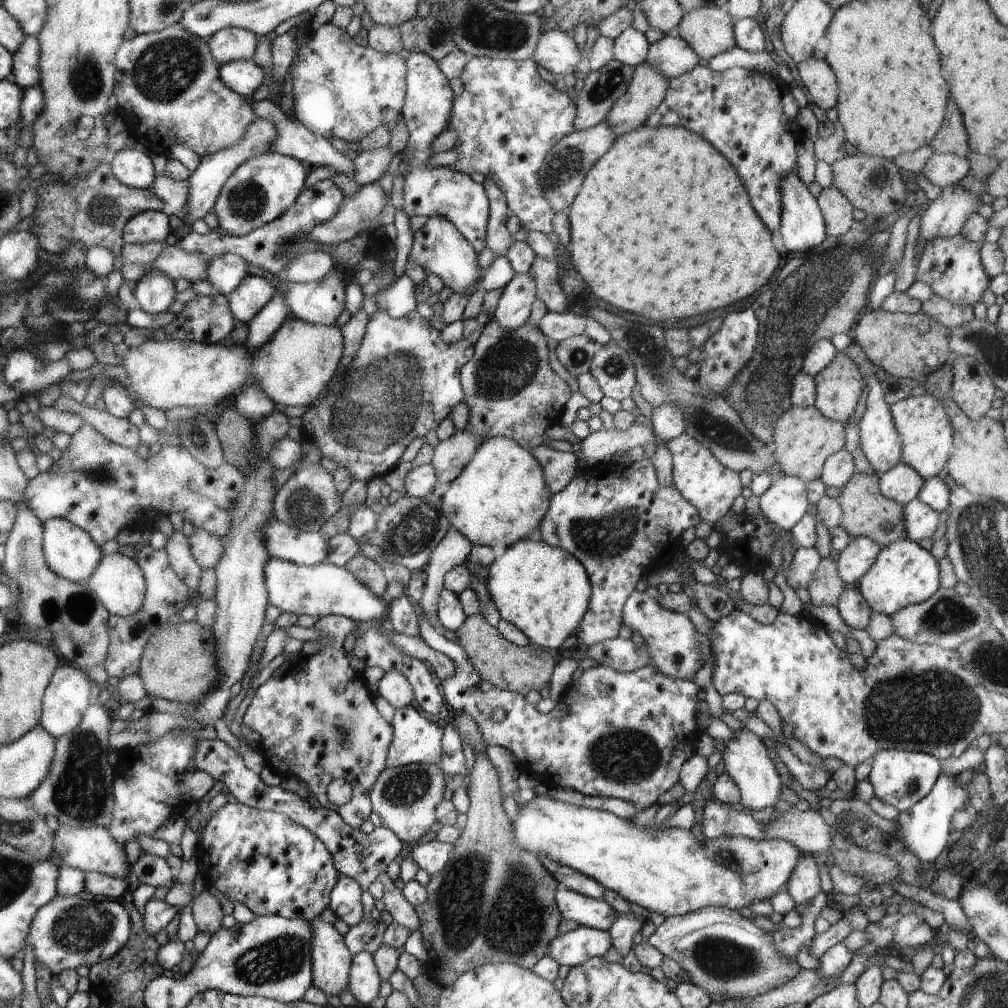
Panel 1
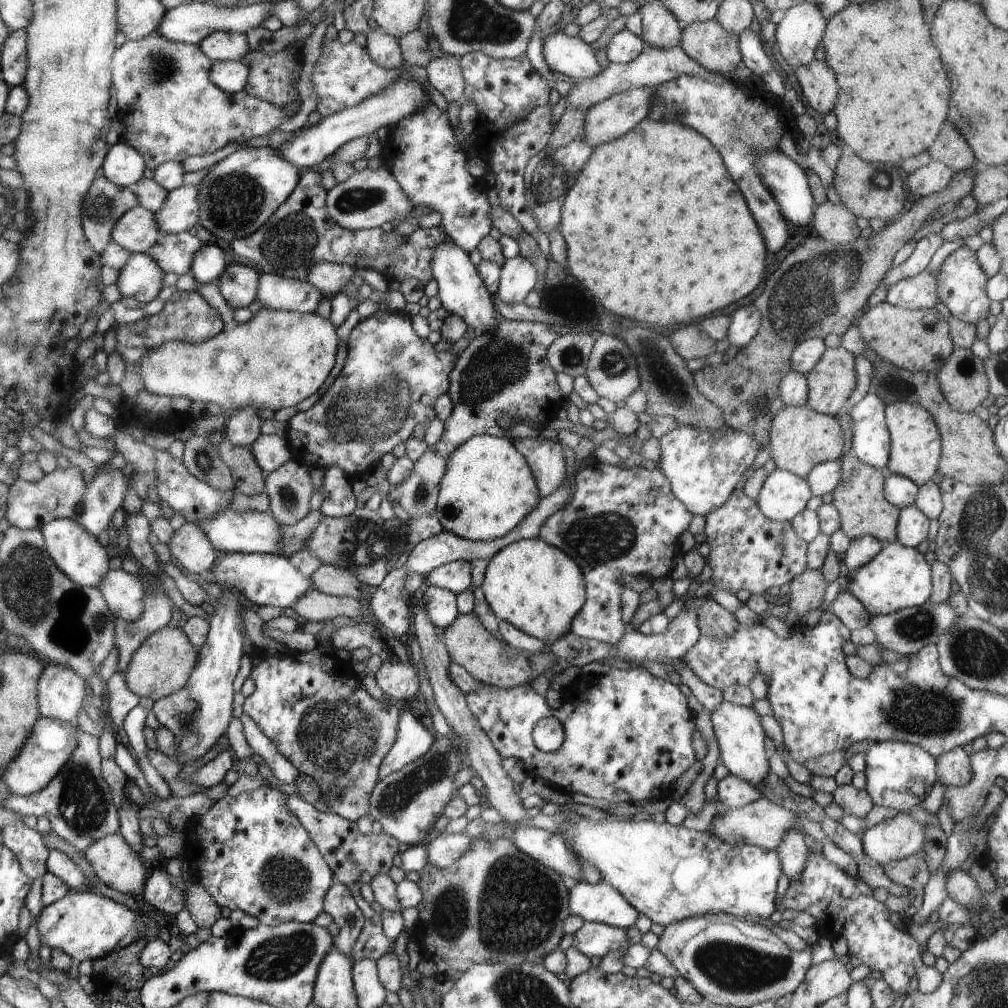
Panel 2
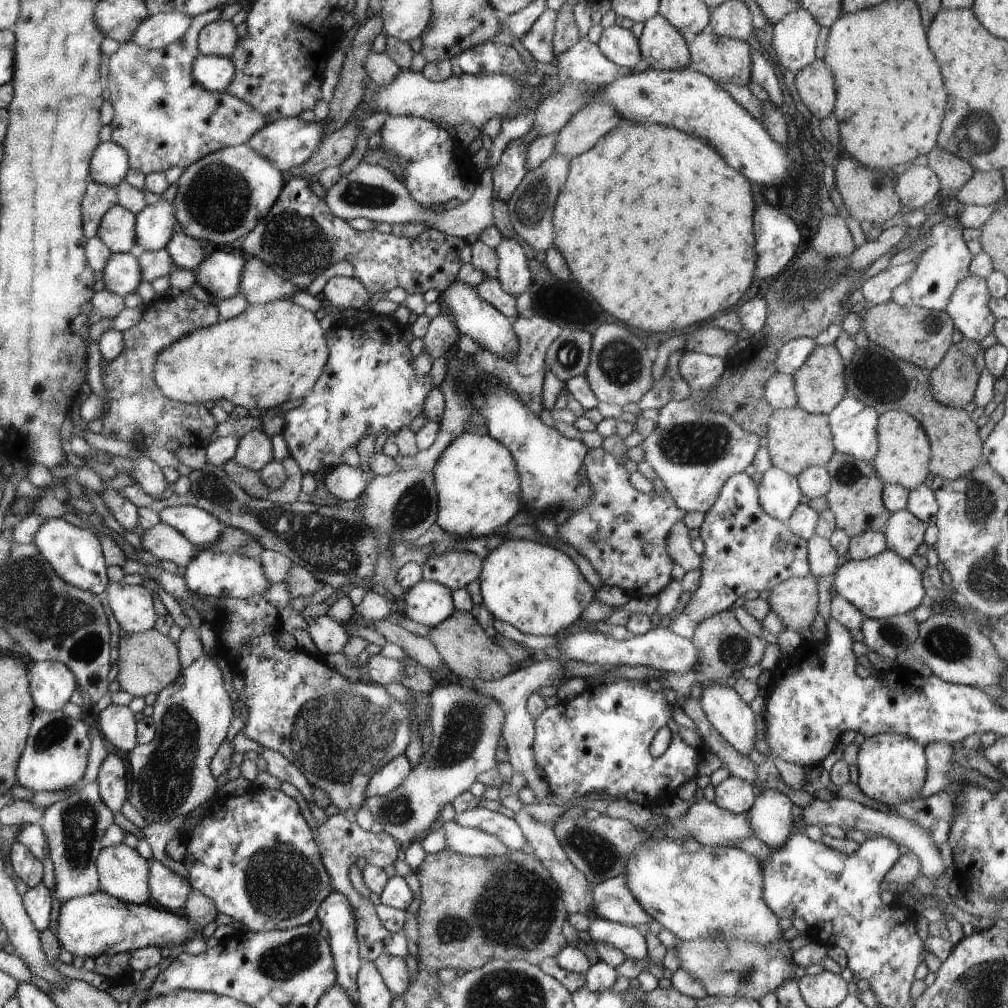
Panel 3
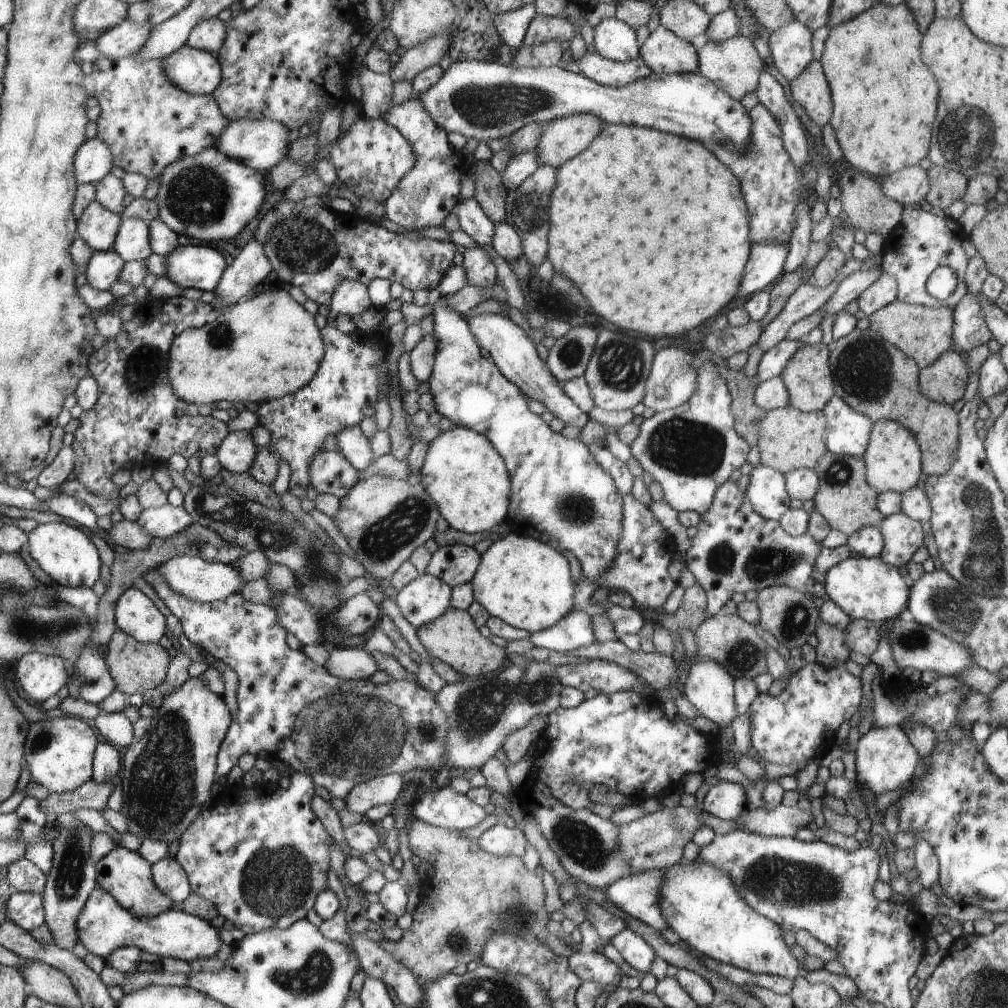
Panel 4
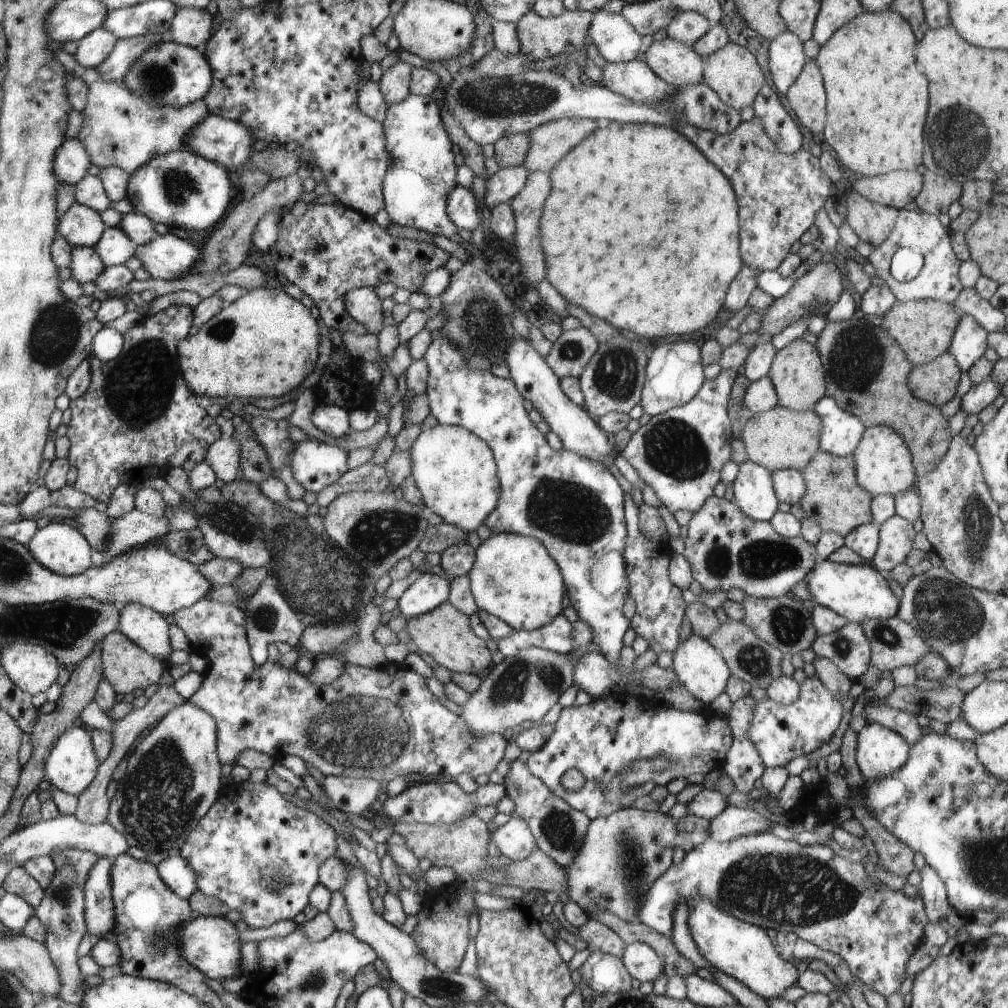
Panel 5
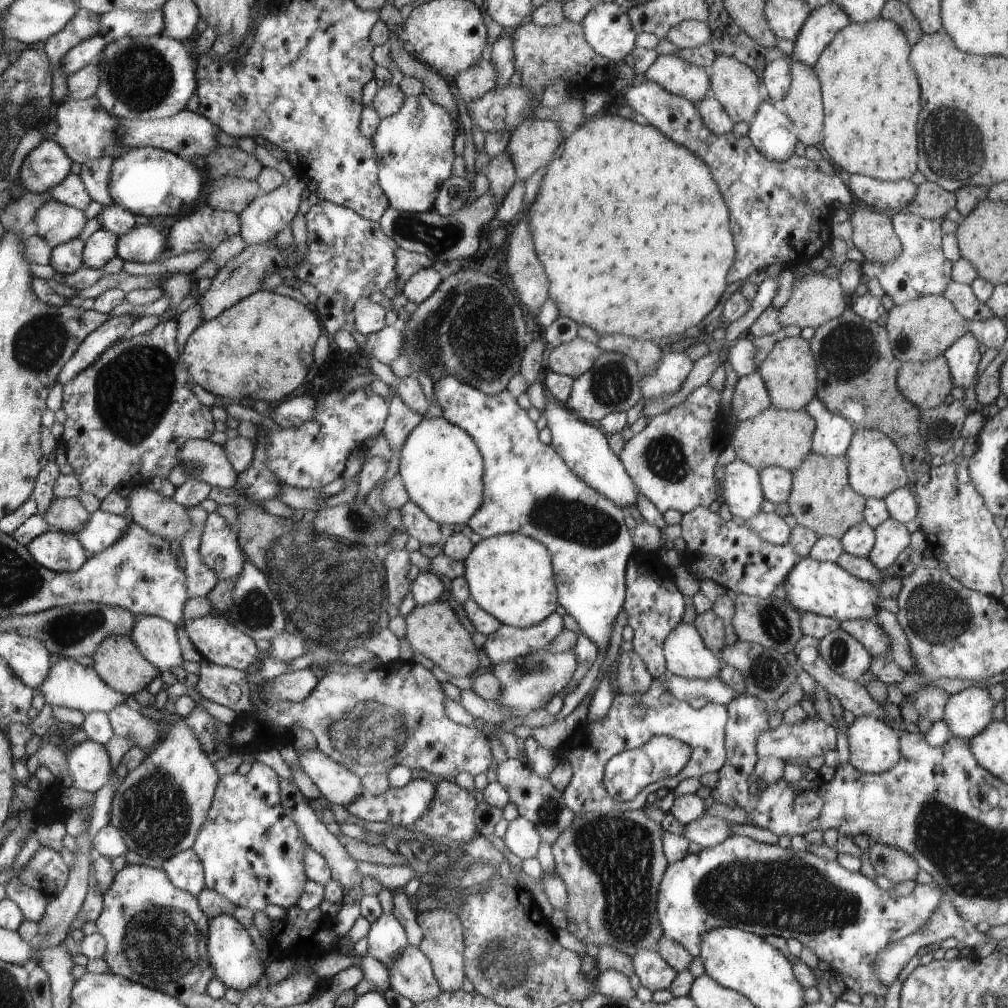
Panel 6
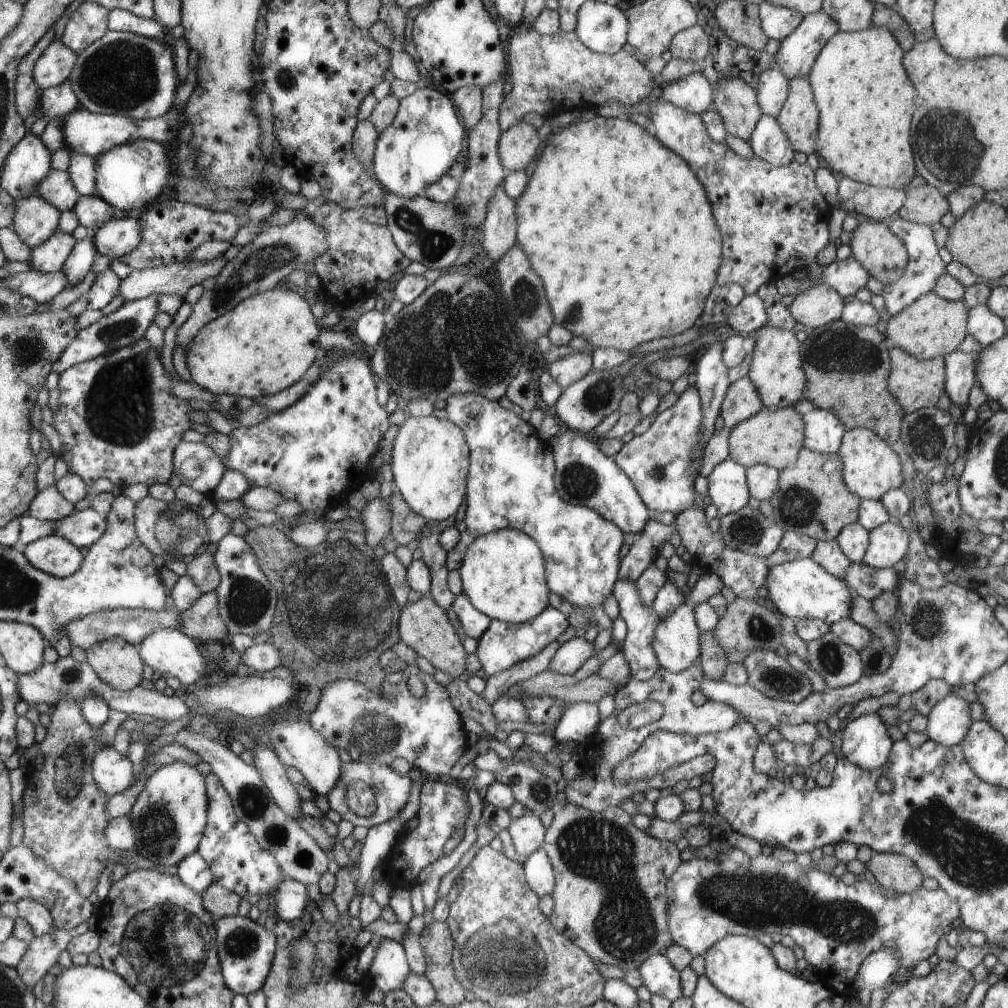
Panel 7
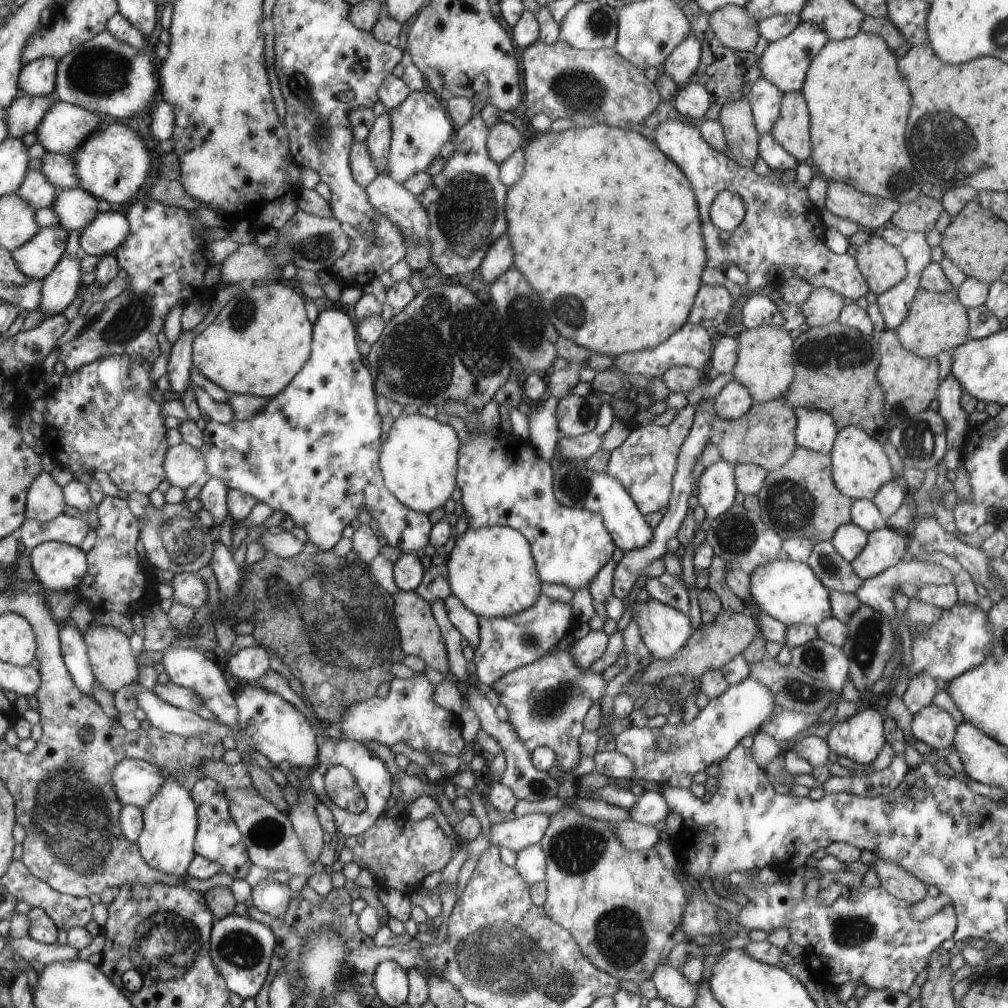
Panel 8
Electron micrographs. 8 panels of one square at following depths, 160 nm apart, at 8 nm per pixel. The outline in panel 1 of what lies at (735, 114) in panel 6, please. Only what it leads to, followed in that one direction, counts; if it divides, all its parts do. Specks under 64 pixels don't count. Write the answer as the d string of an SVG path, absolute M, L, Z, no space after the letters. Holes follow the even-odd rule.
M722 7L690 10L678 22L678 36L690 44L698 58L709 61L735 46L735 19Z

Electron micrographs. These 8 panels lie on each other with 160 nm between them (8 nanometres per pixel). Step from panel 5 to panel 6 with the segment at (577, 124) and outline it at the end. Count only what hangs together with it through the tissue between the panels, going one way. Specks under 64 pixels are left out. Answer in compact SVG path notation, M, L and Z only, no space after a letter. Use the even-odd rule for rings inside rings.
M528 116L511 132L505 152L509 154L511 161L514 163L520 181L525 181L534 174L534 171L542 167L546 168L552 162L559 145L558 141L562 135L561 130L561 126L558 126L555 122L532 119Z

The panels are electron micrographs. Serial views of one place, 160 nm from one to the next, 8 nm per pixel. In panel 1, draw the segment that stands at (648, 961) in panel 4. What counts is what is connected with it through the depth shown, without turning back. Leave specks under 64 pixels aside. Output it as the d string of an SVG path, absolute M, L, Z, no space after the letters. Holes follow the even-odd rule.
M579 926L570 933L559 935L557 938L554 938L554 940L550 942L550 946L548 946L548 956L556 960L559 966L565 965L572 968L574 966L580 966L580 964L596 956L602 957L610 950L610 947L611 936L607 931Z

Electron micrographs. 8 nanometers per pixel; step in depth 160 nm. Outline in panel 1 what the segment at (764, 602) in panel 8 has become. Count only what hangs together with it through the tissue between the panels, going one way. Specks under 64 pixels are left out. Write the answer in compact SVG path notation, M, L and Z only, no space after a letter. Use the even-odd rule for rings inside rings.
M907 538L899 539L882 547L874 565L856 584L856 588L868 602L874 615L881 613L889 616L933 596L941 588L940 566L931 552L924 550L919 543Z

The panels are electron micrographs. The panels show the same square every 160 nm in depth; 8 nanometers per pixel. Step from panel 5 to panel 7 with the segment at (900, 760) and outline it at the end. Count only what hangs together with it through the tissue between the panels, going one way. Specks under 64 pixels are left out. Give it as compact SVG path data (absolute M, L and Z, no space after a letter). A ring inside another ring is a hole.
M867 713L842 728L842 754L852 764L871 771L888 760L892 739L878 713Z

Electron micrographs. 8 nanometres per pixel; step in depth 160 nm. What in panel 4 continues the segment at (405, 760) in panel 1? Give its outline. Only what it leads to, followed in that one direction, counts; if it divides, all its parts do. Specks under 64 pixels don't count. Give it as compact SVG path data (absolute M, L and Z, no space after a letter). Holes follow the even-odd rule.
M388 774L358 785L345 800L348 810L364 816L375 806L394 805L404 789L403 776L404 774Z

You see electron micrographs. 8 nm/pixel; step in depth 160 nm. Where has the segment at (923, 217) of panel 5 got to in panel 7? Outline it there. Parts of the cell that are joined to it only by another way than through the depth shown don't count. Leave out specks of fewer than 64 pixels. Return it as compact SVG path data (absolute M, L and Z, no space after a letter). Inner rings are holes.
M895 216L888 221L892 234L898 235L907 250L908 262L902 276L895 282L883 288L882 296L885 300L885 308L892 317L902 312L911 302L920 298L923 294L933 290L938 277L946 271L946 263L942 261L938 253L938 246L932 237L932 230L928 225L919 225L910 221L905 221L899 216Z

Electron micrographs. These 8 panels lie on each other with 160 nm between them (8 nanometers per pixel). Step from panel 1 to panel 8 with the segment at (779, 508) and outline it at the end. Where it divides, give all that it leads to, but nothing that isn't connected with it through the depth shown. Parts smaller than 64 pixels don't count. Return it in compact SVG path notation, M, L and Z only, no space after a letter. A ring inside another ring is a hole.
M721 459L700 475L698 494L693 503L704 508L709 520L724 514L736 500L735 465Z

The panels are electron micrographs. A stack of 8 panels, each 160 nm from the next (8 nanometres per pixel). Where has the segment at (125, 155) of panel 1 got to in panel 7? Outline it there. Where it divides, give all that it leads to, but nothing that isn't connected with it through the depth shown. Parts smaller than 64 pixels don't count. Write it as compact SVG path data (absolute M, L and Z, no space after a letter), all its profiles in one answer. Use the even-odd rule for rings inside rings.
M25 134L5 160L1 189L6 190L15 201L37 194L38 185L52 172L51 155L40 137Z

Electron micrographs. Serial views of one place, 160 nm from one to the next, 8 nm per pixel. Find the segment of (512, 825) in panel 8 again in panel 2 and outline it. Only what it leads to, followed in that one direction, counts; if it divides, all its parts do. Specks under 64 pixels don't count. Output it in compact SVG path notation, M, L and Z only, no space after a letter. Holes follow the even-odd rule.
M467 832L441 833L437 838L426 842L428 863L434 866L448 868L457 861L473 844L473 838Z

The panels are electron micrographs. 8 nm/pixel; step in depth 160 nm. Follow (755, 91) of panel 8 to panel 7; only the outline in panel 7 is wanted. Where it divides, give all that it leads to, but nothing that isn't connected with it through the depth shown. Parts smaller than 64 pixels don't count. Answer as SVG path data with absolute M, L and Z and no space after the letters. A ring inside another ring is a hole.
M768 69L759 76L757 101L763 115L776 117L789 93L789 80L778 69Z

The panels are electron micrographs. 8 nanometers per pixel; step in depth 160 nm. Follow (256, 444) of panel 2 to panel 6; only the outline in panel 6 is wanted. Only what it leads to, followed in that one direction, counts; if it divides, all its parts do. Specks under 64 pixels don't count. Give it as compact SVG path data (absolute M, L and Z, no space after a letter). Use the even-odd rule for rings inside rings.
M190 440L180 452L181 464L189 478L200 479L211 487L232 488L236 471L226 458L224 447L209 440Z

